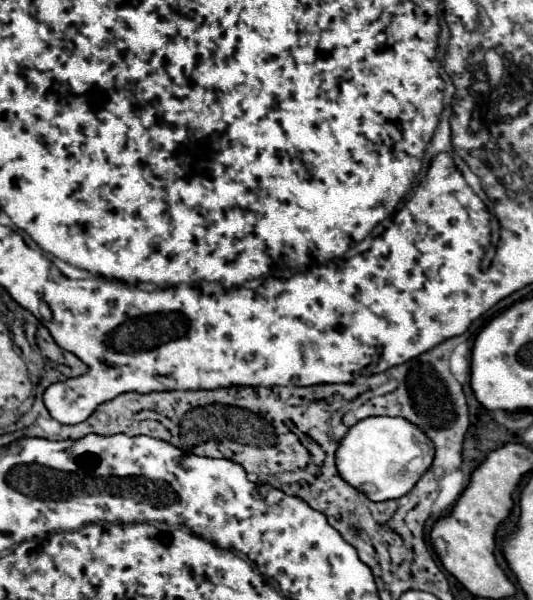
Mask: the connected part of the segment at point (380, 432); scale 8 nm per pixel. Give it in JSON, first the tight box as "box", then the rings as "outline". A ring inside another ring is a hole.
{"box":[337,417,435,501],"outline":[[[367,417],[353,425],[337,449],[339,475],[371,501],[399,499],[409,493],[435,459],[435,445],[421,427],[403,417]]]}

